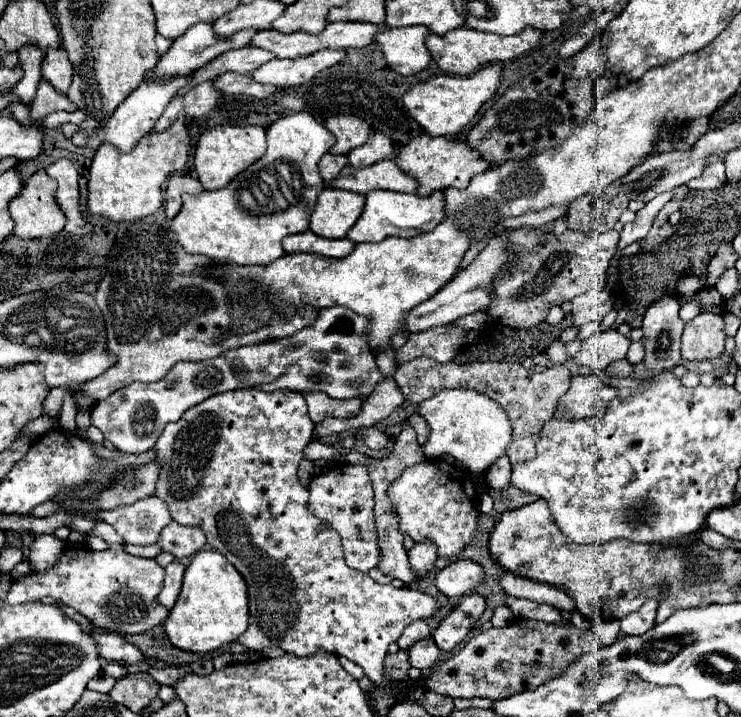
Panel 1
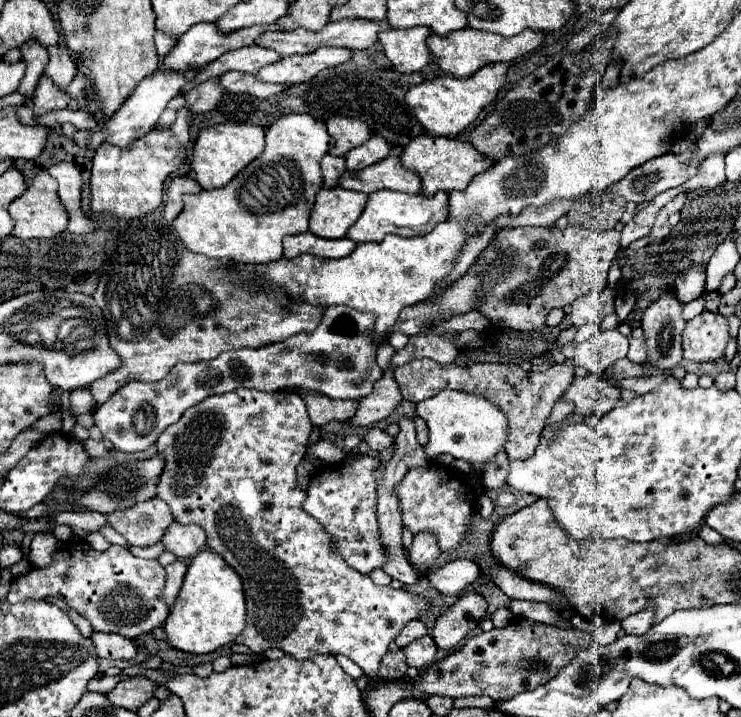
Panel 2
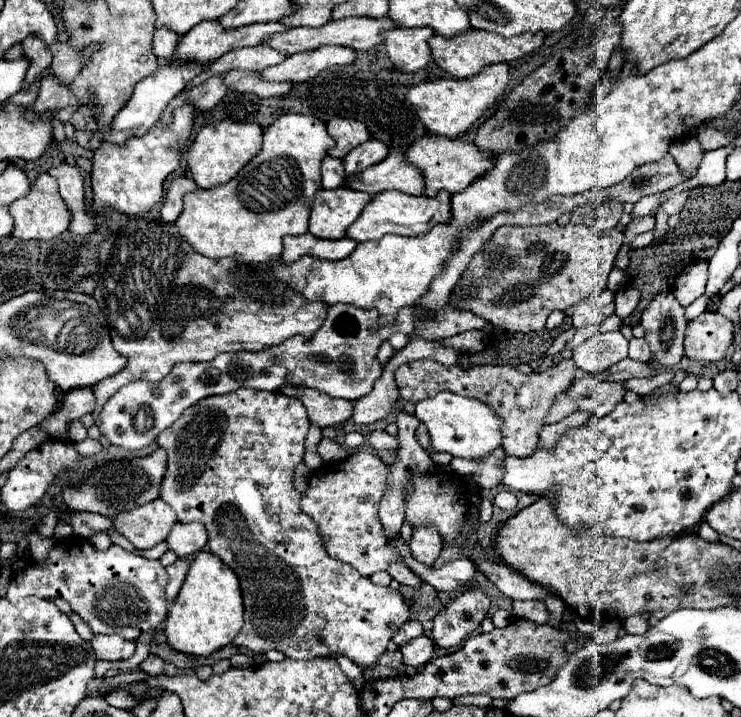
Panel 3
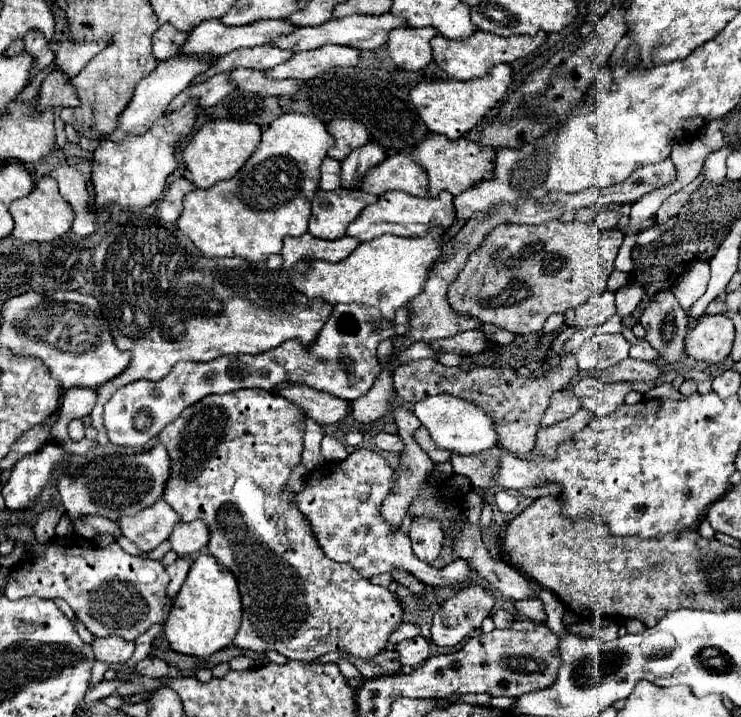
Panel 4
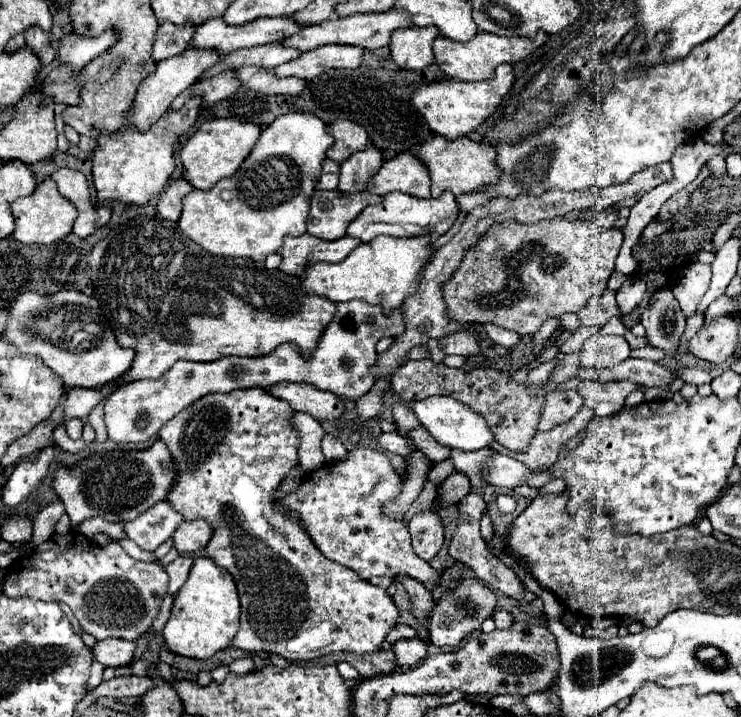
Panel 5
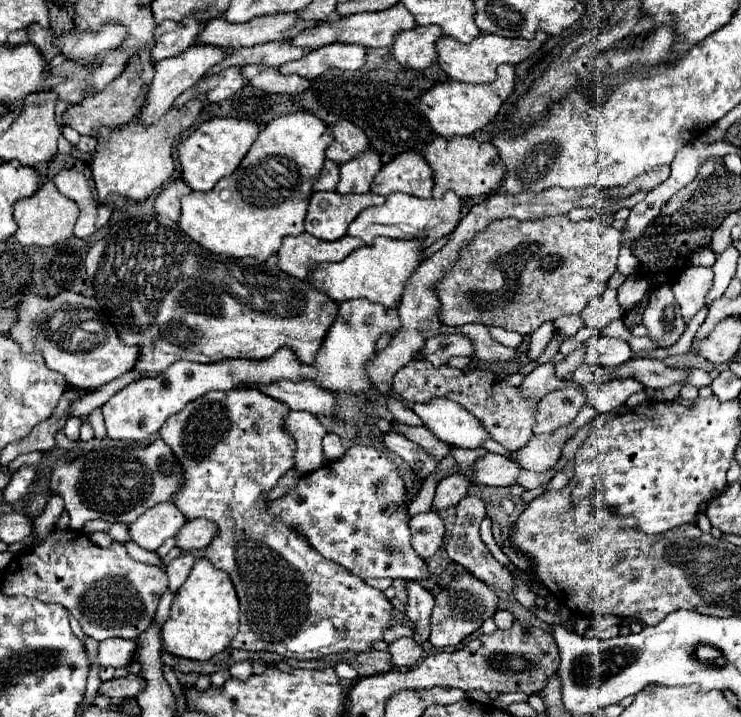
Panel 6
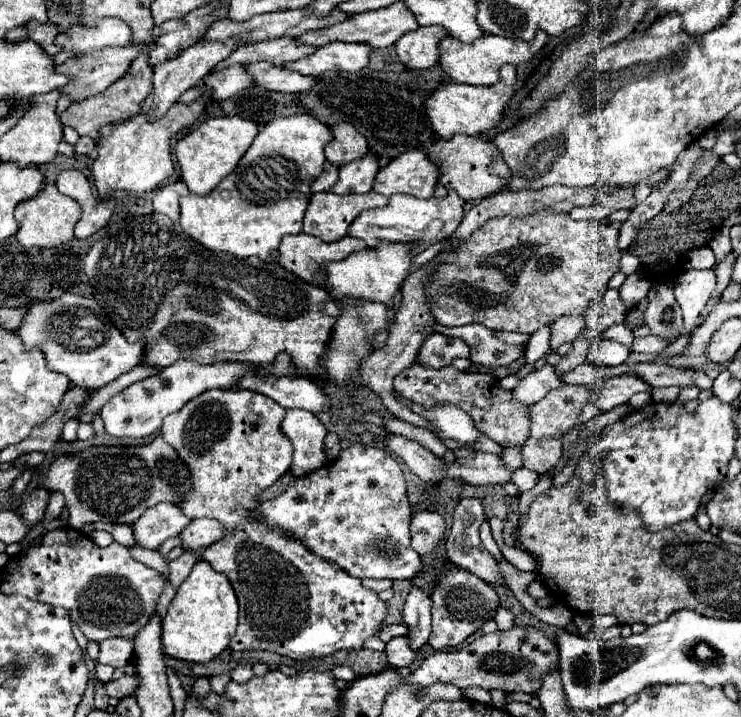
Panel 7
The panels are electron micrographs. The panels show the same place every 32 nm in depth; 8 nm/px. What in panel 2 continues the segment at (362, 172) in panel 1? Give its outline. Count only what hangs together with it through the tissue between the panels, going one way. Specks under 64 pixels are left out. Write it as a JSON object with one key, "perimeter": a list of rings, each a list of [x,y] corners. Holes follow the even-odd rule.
{"perimeter":[[[388,156],[374,166],[368,166],[360,172],[344,172],[340,178],[340,188],[358,190],[358,192],[378,192],[378,190],[398,190],[406,194],[420,194],[422,182],[416,172],[404,168],[400,156]]]}

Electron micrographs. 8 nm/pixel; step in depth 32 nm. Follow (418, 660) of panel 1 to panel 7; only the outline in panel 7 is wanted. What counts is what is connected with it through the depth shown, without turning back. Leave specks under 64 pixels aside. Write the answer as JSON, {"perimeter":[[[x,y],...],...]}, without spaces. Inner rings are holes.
{"perimeter":[[[392,638],[386,648],[386,662],[388,666],[392,668],[402,668],[402,666],[410,666],[416,658],[418,652],[414,652],[410,646],[408,646],[408,638]]]}

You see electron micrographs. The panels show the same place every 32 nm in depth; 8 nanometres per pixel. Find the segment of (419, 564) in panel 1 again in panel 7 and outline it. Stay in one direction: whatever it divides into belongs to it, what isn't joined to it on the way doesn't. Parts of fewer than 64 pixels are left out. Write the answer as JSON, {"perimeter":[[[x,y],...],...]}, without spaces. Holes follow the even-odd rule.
{"perimeter":[[[420,512],[412,518],[410,530],[412,530],[412,548],[420,556],[426,556],[438,546],[440,538],[444,536],[446,524],[438,512]]]}

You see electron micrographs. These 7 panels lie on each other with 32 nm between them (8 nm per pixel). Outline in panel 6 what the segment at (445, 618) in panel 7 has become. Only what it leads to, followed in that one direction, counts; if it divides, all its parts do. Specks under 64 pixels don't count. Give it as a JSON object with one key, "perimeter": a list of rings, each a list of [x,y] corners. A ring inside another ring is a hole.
{"perimeter":[[[468,572],[454,574],[452,580],[448,582],[450,586],[444,586],[436,594],[436,604],[432,608],[432,632],[430,632],[430,644],[434,648],[444,648],[444,646],[458,646],[466,636],[476,632],[484,620],[492,618],[494,612],[498,610],[498,596],[496,592],[474,578]]]}

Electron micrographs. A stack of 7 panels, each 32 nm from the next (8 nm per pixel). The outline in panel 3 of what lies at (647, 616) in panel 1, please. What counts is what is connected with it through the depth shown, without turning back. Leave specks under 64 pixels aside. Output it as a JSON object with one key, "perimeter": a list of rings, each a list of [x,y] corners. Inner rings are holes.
{"perimeter":[[[632,616],[624,620],[624,628],[628,634],[642,634],[644,630],[648,630],[648,622],[644,616]]]}

